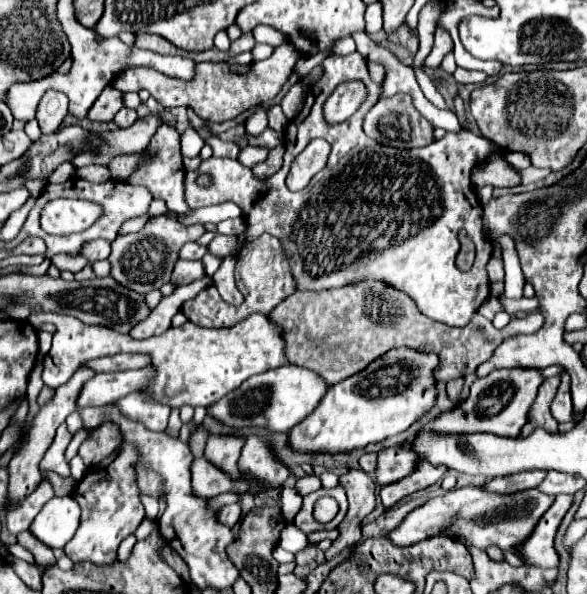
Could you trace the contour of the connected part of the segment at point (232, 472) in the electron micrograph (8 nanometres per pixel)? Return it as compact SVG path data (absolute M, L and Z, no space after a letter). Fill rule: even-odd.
M209 436L205 446L205 458L231 478L237 478L237 458L243 442L245 438L235 436Z

